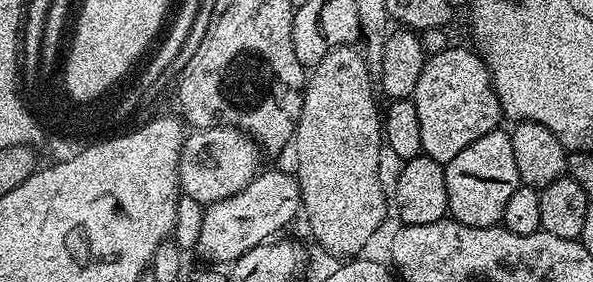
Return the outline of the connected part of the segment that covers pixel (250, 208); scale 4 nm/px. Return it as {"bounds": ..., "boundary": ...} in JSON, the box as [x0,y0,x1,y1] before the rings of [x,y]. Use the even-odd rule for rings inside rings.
{"bounds":[198,169,302,264],"boundary":[[[263,169],[255,175],[255,178],[247,184],[236,196],[228,196],[219,202],[211,202],[205,207],[206,215],[202,218],[202,223],[198,226],[198,254],[202,258],[207,258],[207,263],[233,264],[244,252],[252,248],[261,246],[264,242],[269,242],[278,234],[294,217],[299,217],[302,210],[302,193],[298,187],[297,177],[293,173],[285,174],[282,170]]]}

